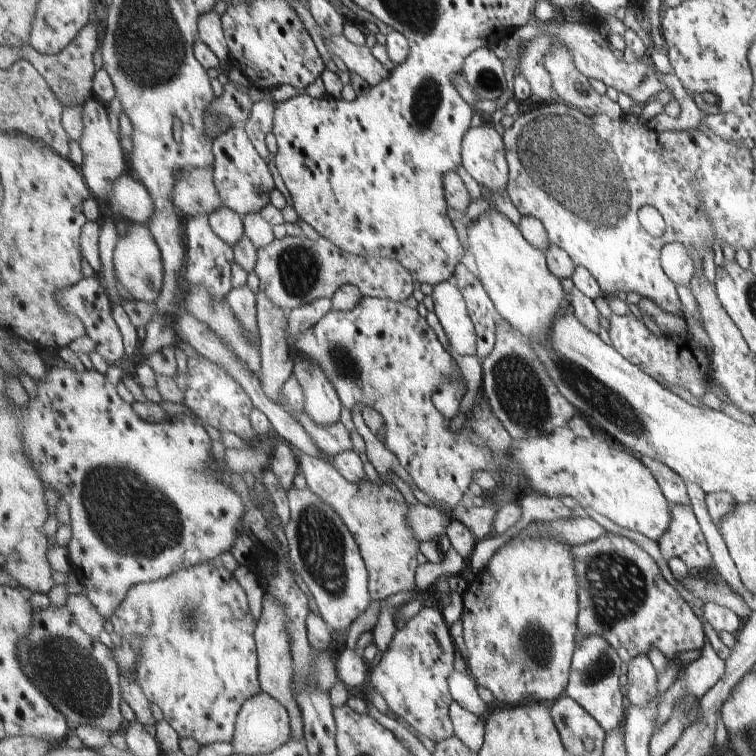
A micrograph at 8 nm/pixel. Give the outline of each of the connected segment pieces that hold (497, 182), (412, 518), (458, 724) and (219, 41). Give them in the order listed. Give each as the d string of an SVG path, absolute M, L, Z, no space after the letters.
M493 126L473 127L462 142L462 164L479 184L493 191L507 191L510 168L504 136Z
M421 503L410 505L408 514L409 526L420 541L438 541L441 534L447 534L453 519L436 507Z
M460 702L450 704L450 717L457 735L471 750L479 752L485 744L486 721L473 711L461 706Z
M217 12L202 14L198 20L198 38L203 40L207 46L220 58L220 62L232 62L230 48L222 25L222 15Z

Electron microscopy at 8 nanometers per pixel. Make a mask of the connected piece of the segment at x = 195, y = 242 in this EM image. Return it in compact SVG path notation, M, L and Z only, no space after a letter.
M207 214L191 216L185 225L186 260L185 278L193 285L205 285L212 297L225 298L234 288L231 284L231 264L235 258L234 248L217 236L209 226Z

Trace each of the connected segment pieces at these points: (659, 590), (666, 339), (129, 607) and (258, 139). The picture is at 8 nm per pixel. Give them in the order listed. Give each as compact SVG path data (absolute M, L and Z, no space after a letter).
M609 533L597 541L581 543L573 548L576 571L580 578L579 634L605 635L622 656L625 666L637 655L648 655L651 649L657 647L669 660L675 660L679 652L703 648L707 640L700 618L697 618L691 606L683 600L683 596L663 578L653 556L647 554L639 544Z
M612 313L606 324L610 340L629 362L641 367L647 374L656 378L662 385L679 386L688 390L698 400L707 394L707 384L712 374L711 352L695 340L695 336L687 331L684 334L665 333L656 335L636 314L621 316Z
M210 560L188 569L181 569L179 572L170 574L167 578L148 583L139 583L132 586L128 596L120 604L120 608L111 616L114 630L123 638L129 635L141 635L144 638L142 648L142 660L136 667L138 680L142 684L145 694L152 704L156 704L164 714L164 719L179 733L181 739L195 739L201 746L212 745L220 742L234 742L236 724L240 716L240 710L251 698L257 696L262 691L260 683L259 650L256 645L256 628L259 624L256 616L252 613L250 600L246 590L236 580L234 573L229 572L220 560Z
M273 98L267 100L263 99L254 104L251 116L245 124L247 134L252 138L257 150L261 156L268 162L271 162L273 168L276 166L276 156L269 152L267 148L267 136L274 132L274 110L276 109L276 102Z

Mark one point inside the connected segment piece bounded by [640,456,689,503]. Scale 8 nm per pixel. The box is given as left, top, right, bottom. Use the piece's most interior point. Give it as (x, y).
(673, 486)

